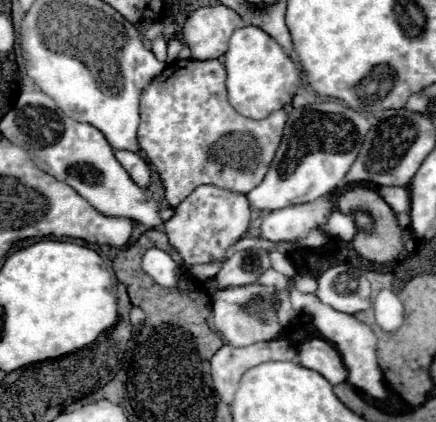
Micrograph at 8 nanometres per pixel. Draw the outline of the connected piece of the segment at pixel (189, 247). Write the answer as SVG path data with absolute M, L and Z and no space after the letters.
M198 186L176 208L174 216L164 224L170 244L180 252L186 266L214 262L224 256L228 246L238 242L250 224L250 202L246 194L218 186Z

